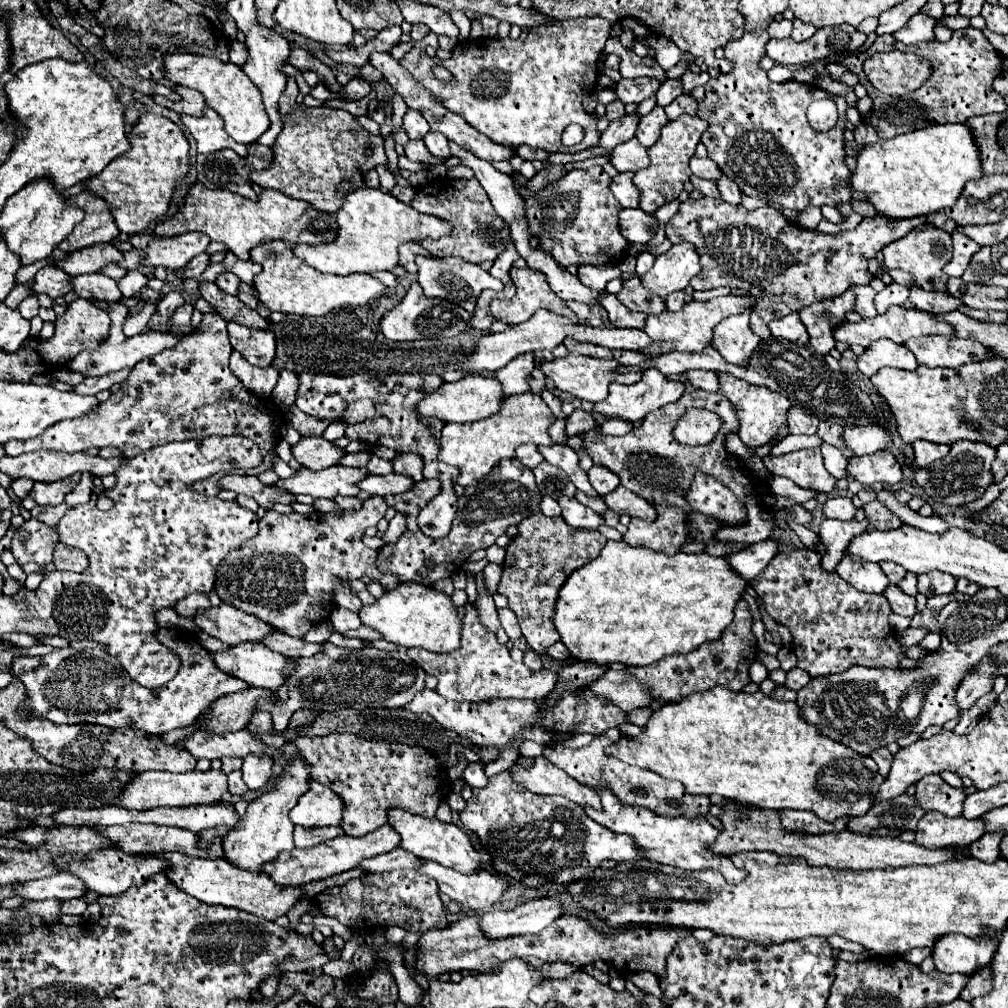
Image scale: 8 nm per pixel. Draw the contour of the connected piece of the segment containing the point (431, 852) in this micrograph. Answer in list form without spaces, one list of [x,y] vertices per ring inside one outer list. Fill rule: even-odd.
[[[389,808],[387,812],[389,818],[389,826],[401,836],[401,848],[415,854],[417,858],[427,858],[433,860],[441,866],[453,868],[461,874],[471,874],[471,872],[479,872],[481,870],[481,858],[477,854],[477,850],[471,846],[469,836],[457,828],[455,824],[447,824],[447,822],[439,822],[437,818],[423,818],[423,816],[415,816],[409,814],[401,808]]]

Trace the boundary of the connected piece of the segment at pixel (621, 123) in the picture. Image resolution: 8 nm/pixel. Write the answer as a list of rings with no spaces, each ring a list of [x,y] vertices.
[[[635,114],[633,116],[623,116],[621,120],[609,122],[609,128],[601,132],[601,138],[593,148],[603,148],[609,154],[617,144],[627,142],[629,138],[635,136],[637,124],[639,124],[639,118]]]

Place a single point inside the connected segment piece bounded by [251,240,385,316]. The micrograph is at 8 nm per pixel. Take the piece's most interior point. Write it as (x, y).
(285, 284)

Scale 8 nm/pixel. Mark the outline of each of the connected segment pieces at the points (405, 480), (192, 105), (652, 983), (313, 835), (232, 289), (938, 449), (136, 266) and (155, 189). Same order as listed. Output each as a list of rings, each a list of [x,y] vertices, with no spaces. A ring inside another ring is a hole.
[[[401,474],[367,476],[357,486],[363,492],[369,492],[371,496],[387,496],[387,494],[405,492],[405,488],[413,488],[413,480],[409,480],[409,476],[401,476]]]
[[[175,86],[173,90],[175,90],[175,92],[181,96],[181,100],[179,100],[179,102],[167,100],[167,98],[163,98],[163,96],[151,96],[151,98],[153,98],[157,104],[161,104],[161,106],[165,106],[165,108],[169,108],[169,110],[177,112],[177,114],[191,114],[191,116],[201,116],[205,102],[201,100],[201,94],[199,94],[197,90],[183,88],[183,86]]]
[[[641,970],[641,972],[635,972],[635,974],[627,974],[627,978],[629,978],[635,986],[639,986],[641,990],[645,990],[645,992],[657,996],[659,1000],[663,1000],[661,990],[659,990],[659,984],[657,984],[657,978],[653,976],[653,972]]]
[[[329,826],[329,828],[295,828],[295,848],[311,848],[321,842],[337,838],[341,832],[339,826]]]
[[[223,272],[223,274],[219,274],[217,276],[217,280],[215,280],[215,284],[223,290],[223,292],[227,292],[227,294],[237,294],[237,288],[239,288],[239,280],[237,280],[237,276],[233,276],[231,272]]]
[[[915,440],[911,446],[915,452],[917,466],[925,466],[925,464],[929,464],[929,460],[939,460],[939,456],[947,456],[947,452],[949,452],[947,444],[933,444],[933,442],[925,442],[925,440]]]
[[[131,250],[131,252],[125,252],[123,254],[123,260],[119,262],[121,268],[125,270],[141,270],[143,264],[141,264],[141,256],[137,254],[137,250]]]
[[[157,114],[141,116],[137,124],[129,130],[127,138],[131,144],[129,152],[125,152],[123,156],[117,156],[113,162],[107,164],[103,172],[91,176],[85,182],[83,190],[93,192],[99,198],[103,198],[103,192],[105,192],[109,206],[115,204],[117,208],[117,212],[111,212],[117,228],[125,234],[139,234],[151,222],[165,216],[175,184],[189,170],[189,156],[187,156],[189,142],[177,124]],[[113,182],[119,182],[119,184],[113,186]]]

